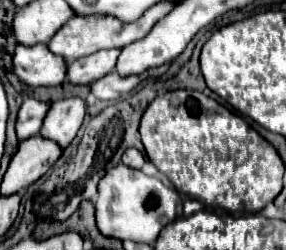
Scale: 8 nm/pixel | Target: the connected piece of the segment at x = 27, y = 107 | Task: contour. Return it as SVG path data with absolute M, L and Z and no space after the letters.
M34 97L24 99L20 113L18 113L18 121L16 121L16 135L20 141L40 133L42 119L46 117L48 109L50 109L50 101L42 101Z

